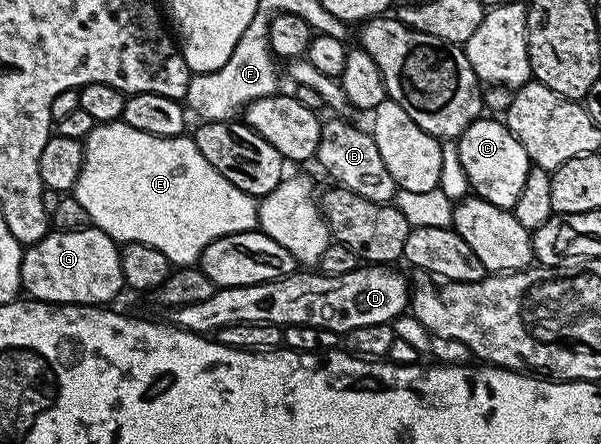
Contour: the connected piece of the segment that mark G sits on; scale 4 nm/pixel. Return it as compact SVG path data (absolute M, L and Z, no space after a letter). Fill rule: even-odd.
M94 225L76 231L48 230L44 239L24 250L19 282L32 300L64 305L107 305L125 287L119 247Z

